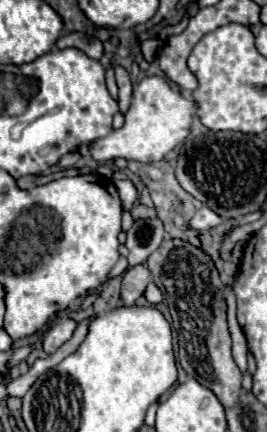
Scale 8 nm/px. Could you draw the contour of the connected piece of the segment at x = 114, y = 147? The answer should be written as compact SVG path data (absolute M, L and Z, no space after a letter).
M148 76L136 84L132 104L126 114L124 126L112 134L90 144L90 154L98 162L112 162L114 158L126 158L136 162L160 162L170 150L186 140L192 128L196 102L184 98L180 90L174 90L166 78Z

